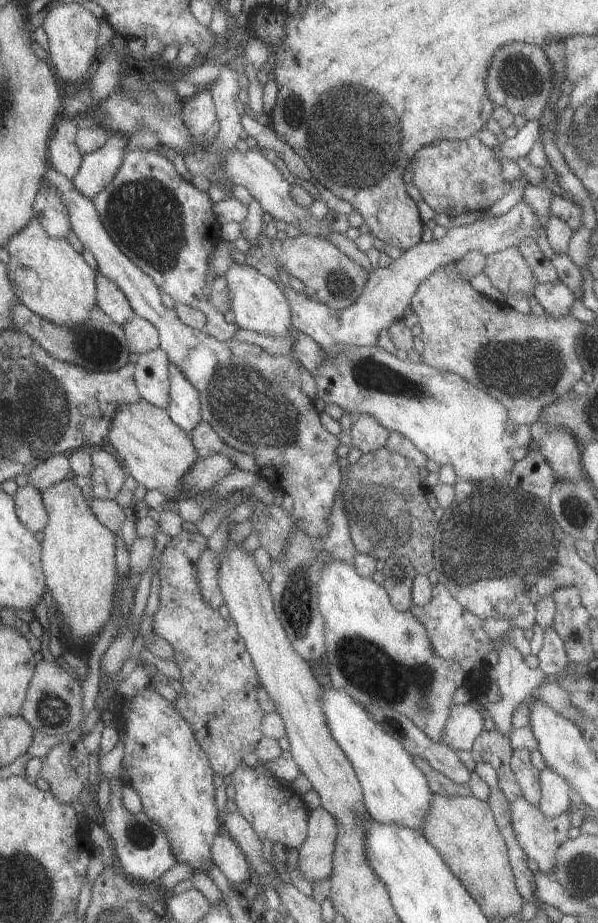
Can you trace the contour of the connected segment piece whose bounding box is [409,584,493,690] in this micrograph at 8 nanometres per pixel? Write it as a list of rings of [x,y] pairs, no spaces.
[[[435,584],[431,590],[431,600],[425,606],[411,606],[409,610],[413,618],[425,628],[429,638],[429,648],[437,654],[437,658],[443,658],[445,662],[461,664],[461,668],[471,668],[471,672],[465,676],[465,688],[467,690],[483,690],[491,680],[487,672],[491,670],[491,664],[487,664],[487,654],[493,650],[493,640],[483,632],[483,620],[475,614],[467,612],[461,604],[457,604],[447,588],[443,584]]]

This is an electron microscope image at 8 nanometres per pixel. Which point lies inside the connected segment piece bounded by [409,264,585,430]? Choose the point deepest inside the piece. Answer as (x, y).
(525, 362)

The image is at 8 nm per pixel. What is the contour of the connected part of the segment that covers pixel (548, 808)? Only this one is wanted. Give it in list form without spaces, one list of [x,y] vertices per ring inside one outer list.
[[[545,768],[539,774],[539,786],[541,786],[541,800],[537,808],[541,810],[541,814],[545,818],[561,816],[573,798],[571,786],[549,768]]]

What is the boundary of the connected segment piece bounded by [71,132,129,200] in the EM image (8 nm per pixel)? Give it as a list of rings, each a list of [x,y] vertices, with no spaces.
[[[109,132],[111,136],[105,140],[105,144],[89,154],[83,156],[81,166],[77,174],[71,178],[75,190],[79,190],[85,198],[93,198],[97,192],[101,192],[111,178],[115,178],[121,160],[127,154],[127,136]]]

